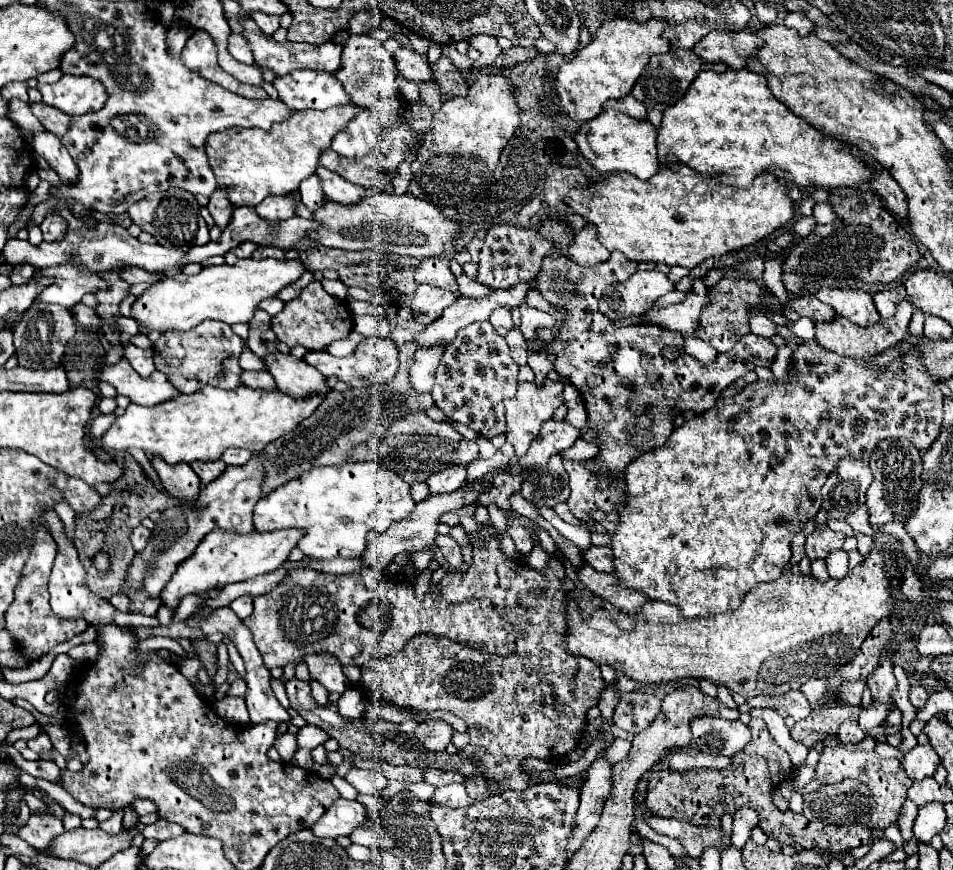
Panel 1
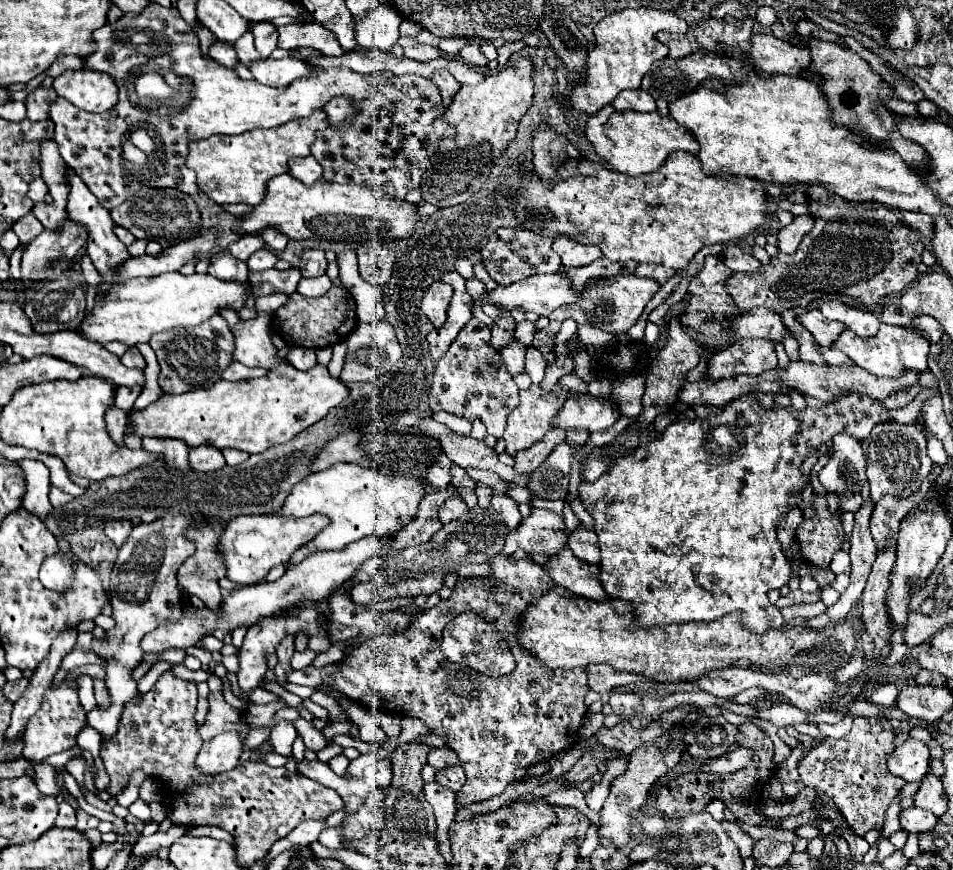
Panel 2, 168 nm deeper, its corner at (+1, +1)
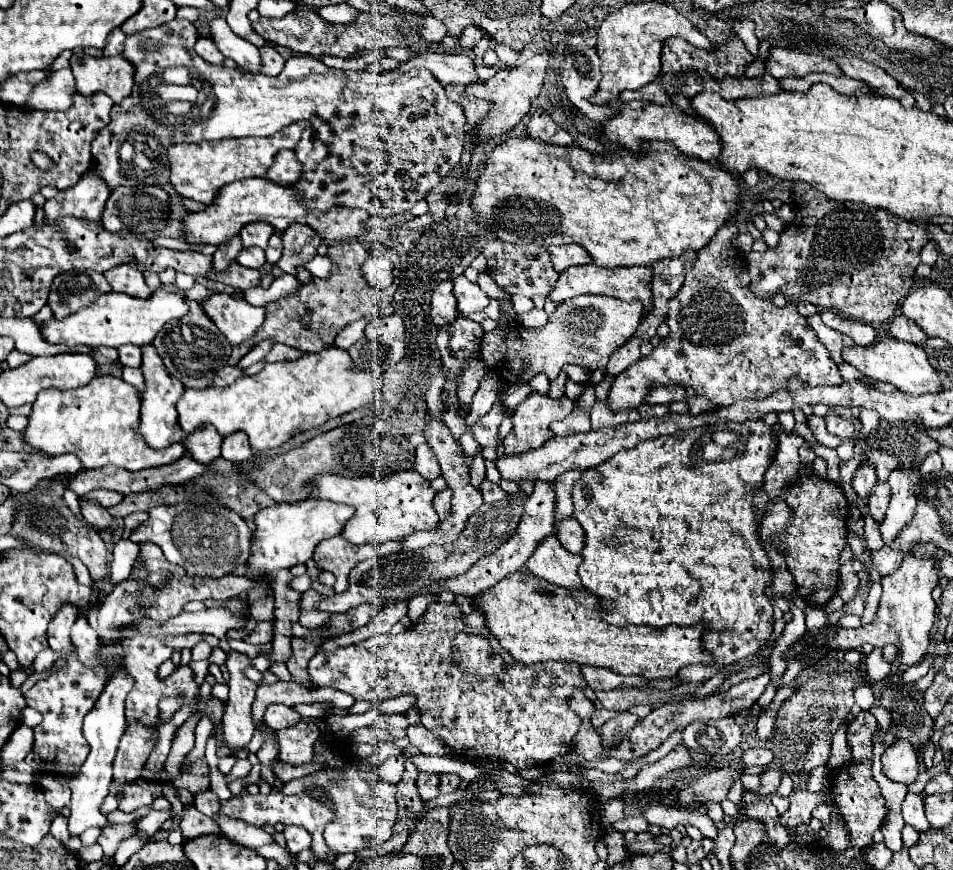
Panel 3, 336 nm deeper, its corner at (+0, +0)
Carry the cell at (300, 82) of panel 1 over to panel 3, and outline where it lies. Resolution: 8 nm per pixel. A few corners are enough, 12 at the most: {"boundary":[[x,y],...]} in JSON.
{"boundary":[[224,18],[210,20],[210,38],[224,58],[260,72],[254,44],[236,36]]}

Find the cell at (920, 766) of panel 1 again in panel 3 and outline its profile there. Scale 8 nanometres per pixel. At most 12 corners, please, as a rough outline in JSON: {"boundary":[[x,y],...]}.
{"boundary":[[906,740],[882,754],[882,772],[892,782],[912,784],[918,758]]}

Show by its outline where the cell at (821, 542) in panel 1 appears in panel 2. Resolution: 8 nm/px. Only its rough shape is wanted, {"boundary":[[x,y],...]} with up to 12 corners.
{"boundary":[[813,497],[815,517],[797,527],[807,563],[829,567],[843,547],[845,531],[827,509]]}

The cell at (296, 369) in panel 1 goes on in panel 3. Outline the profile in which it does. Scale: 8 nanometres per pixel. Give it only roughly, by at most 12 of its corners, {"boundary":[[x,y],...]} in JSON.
{"boundary":[[214,292],[202,310],[234,346],[254,336],[264,308]]}

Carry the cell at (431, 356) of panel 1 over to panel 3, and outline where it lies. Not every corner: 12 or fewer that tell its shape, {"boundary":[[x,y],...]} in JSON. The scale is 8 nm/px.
{"boundary":[[466,276],[454,280],[460,314],[484,310],[490,296]]}

